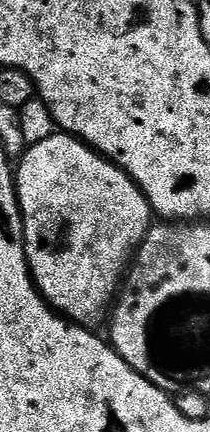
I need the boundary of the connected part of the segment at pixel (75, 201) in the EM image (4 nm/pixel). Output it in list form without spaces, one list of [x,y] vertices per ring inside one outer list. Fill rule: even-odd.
[[[55,131],[48,139],[44,139],[44,143],[31,145],[23,152],[16,165],[16,188],[18,190],[18,206],[22,212],[24,239],[26,240],[26,262],[30,265],[30,273],[34,277],[34,284],[38,286],[39,293],[61,316],[83,327],[98,327],[94,325],[100,324],[102,320],[103,324],[107,320],[108,310],[119,292],[120,282],[131,264],[132,254],[146,238],[146,233],[152,224],[152,210],[148,199],[142,194],[135,181],[119,165],[113,165],[109,159],[90,148],[85,141],[79,141],[69,133],[61,131]]]

